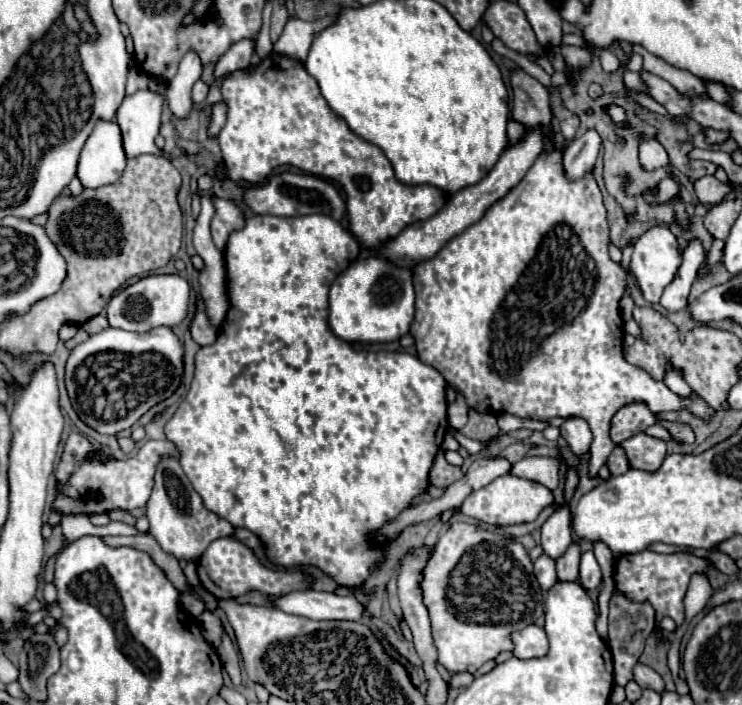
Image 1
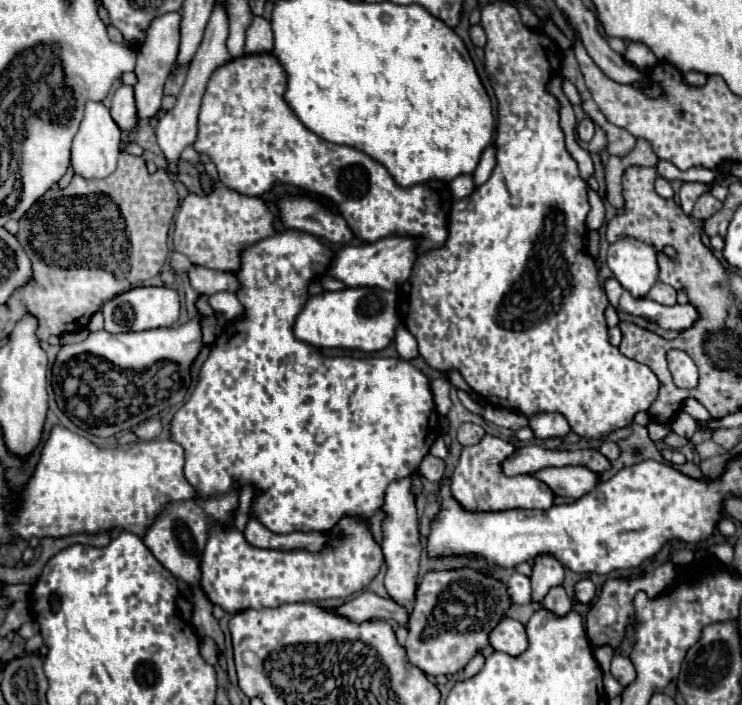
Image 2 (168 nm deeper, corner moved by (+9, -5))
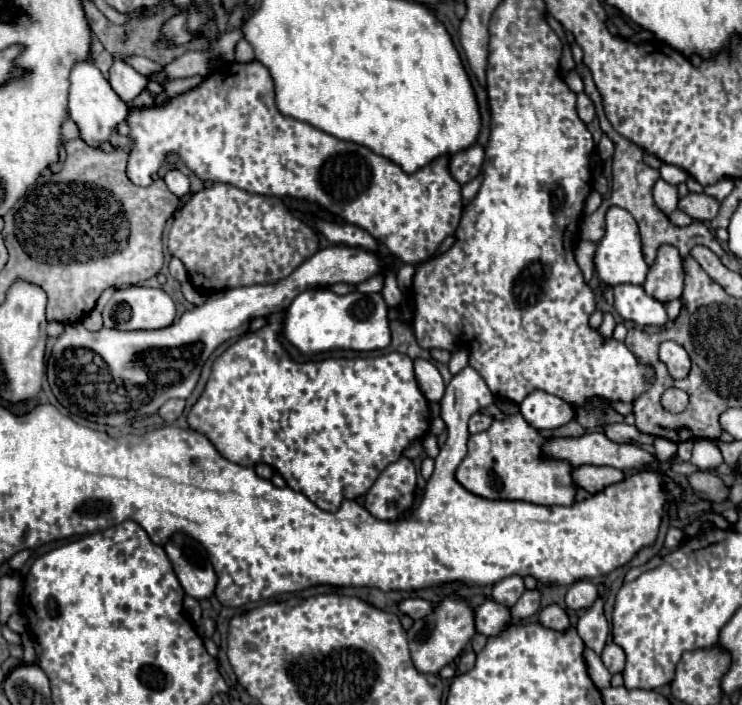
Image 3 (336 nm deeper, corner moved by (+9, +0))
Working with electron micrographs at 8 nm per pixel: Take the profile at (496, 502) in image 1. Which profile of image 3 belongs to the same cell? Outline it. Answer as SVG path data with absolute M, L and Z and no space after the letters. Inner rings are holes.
M520 413L508 415L506 421L494 421L486 431L470 435L468 439L468 455L456 469L458 483L468 489L470 493L484 497L484 499L516 499L516 501L528 501L536 505L572 505L576 495L576 485L572 481L572 467L564 461L548 461L540 457L540 443L544 437L530 427Z

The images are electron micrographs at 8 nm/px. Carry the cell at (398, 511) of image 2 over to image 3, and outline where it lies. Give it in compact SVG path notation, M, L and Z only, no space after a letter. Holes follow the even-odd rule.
M400 457L388 465L366 493L366 509L382 521L398 521L414 505L416 467L412 459Z

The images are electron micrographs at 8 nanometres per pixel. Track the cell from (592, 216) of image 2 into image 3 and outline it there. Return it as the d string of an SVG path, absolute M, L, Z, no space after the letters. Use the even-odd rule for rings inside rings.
M580 241L576 247L576 263L580 265L586 279L594 275L594 253L596 253L596 243L592 241Z

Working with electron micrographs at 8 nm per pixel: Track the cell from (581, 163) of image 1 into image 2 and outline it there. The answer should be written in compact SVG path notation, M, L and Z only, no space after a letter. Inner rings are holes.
M584 118L580 124L578 124L578 136L580 140L588 142L592 136L594 136L594 122L590 118Z

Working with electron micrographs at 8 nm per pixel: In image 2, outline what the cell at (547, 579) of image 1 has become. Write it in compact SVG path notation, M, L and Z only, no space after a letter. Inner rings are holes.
M514 572L510 576L510 580L506 582L508 586L508 596L512 600L512 604L528 604L530 602L530 580L518 572Z

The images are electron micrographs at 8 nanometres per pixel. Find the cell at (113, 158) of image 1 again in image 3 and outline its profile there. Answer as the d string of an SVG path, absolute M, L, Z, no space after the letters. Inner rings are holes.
M82 61L72 69L68 109L70 109L70 119L80 129L80 139L94 149L98 149L102 143L108 143L114 129L128 117L126 103L112 91L110 83L102 77L102 73L96 69L92 61Z

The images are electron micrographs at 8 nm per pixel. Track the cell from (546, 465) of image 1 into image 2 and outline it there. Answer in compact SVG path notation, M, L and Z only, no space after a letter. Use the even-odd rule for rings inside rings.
M564 466L558 470L542 470L542 474L534 474L542 482L546 482L554 494L568 496L568 498L582 498L584 494L592 492L594 486L600 482L600 476L584 466Z

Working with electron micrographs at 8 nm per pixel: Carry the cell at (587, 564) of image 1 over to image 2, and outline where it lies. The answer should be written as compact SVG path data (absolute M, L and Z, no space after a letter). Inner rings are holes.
M582 578L578 584L576 584L576 600L582 602L582 604L590 604L596 596L596 588L592 584L590 578Z

